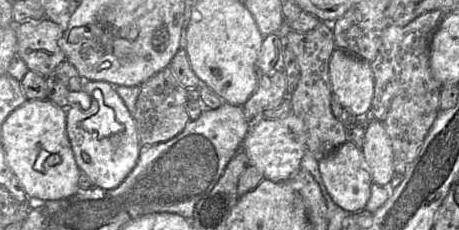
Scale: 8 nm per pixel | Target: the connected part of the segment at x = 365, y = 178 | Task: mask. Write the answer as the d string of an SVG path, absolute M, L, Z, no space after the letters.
M347 140L319 160L319 172L322 182L335 204L348 213L355 213L365 208L371 195L373 180L362 148Z

